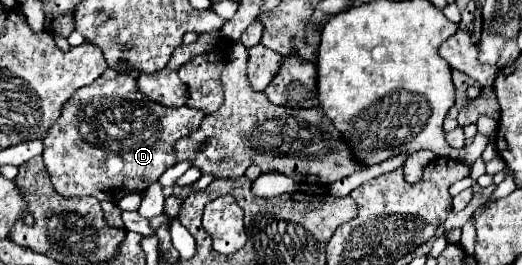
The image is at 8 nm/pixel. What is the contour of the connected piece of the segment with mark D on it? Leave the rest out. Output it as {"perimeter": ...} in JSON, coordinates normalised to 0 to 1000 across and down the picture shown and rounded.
{"perimeter":[[[205,257],[193,294],[178,317],[151,332],[136,377],[117,415],[117,438],[102,483],[94,483],[82,521],[82,604],[86,634],[98,664],[105,717],[128,747],[151,740],[182,740],[186,755],[228,762],[247,725],[274,725],[289,702],[324,626],[339,611],[331,589],[331,543],[347,513],[366,506],[381,483],[389,453],[389,423],[370,415],[362,400],[316,408],[312,392],[289,385],[262,332],[262,302],[247,279],[228,279],[216,257]]]}

